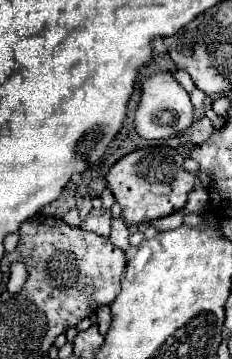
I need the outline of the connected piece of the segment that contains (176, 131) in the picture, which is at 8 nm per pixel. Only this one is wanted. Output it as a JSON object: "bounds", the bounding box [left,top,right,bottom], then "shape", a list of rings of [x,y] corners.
{"bounds":[135,72,195,140],"shape":[[[161,72],[153,78],[145,80],[141,86],[141,102],[135,112],[135,130],[141,138],[147,140],[167,140],[183,134],[195,120],[195,112],[189,100],[189,94],[181,88],[181,84],[169,74]]]}

